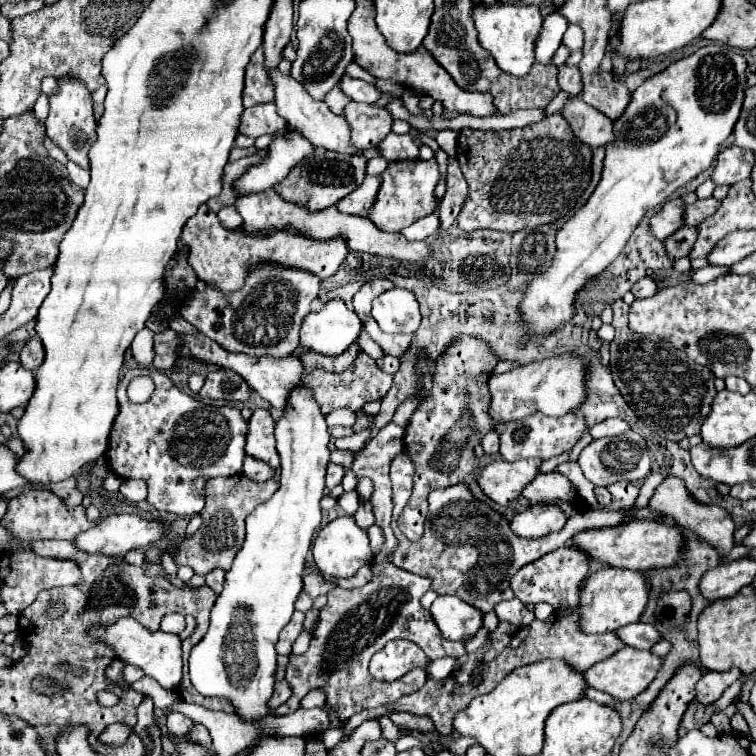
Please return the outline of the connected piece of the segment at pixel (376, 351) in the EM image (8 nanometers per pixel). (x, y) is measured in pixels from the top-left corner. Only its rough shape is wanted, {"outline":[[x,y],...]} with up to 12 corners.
{"outline":[[368,333],[358,337],[356,345],[360,345],[362,353],[372,359],[382,357],[380,349]]}

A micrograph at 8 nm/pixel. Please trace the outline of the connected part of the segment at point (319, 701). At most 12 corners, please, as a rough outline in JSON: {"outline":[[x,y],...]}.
{"outline":[[314,689],[302,699],[300,707],[324,707],[324,693]]}

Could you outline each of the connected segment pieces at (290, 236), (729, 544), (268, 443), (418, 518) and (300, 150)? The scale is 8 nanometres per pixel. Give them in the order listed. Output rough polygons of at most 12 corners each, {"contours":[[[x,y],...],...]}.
{"contours":[[[200,205],[180,239],[204,283],[238,291],[260,259],[328,279],[348,255],[342,239],[222,227]],[[678,477],[656,487],[648,507],[694,529],[720,555],[734,547],[722,507],[696,503]],[[256,409],[248,421],[246,455],[280,465],[274,419]],[[458,337],[436,361],[404,445],[412,497],[398,525],[424,533],[428,493],[478,471],[498,357]],[[298,131],[278,135],[236,193],[272,189],[314,151]]]}

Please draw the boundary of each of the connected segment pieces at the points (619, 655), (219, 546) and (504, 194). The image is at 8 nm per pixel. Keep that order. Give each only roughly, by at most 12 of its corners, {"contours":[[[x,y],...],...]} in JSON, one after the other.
{"contours":[[[622,647],[584,673],[586,685],[632,699],[662,659]],[[246,475],[206,485],[204,525],[178,565],[230,569],[246,517],[278,491]],[[560,113],[464,129],[462,231],[568,215],[592,149]]]}

